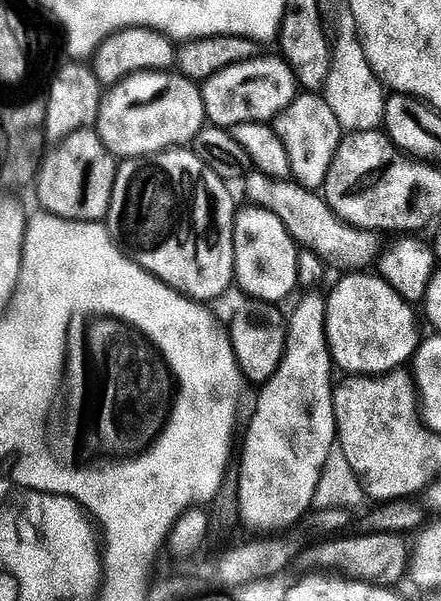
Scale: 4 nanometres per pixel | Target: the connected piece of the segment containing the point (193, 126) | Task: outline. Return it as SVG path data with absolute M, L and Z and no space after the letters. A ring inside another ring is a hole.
M136 72L104 93L95 131L118 158L150 156L166 148L185 146L206 127L201 89L186 76L164 72Z

